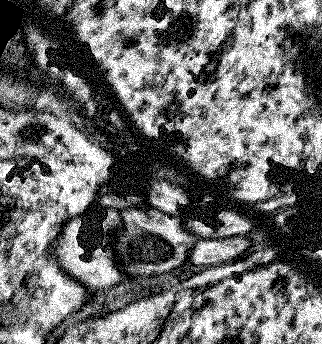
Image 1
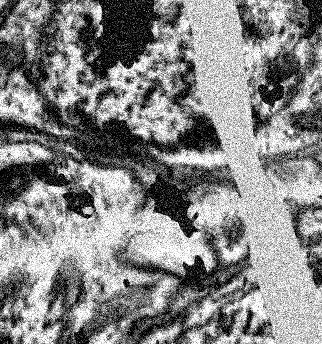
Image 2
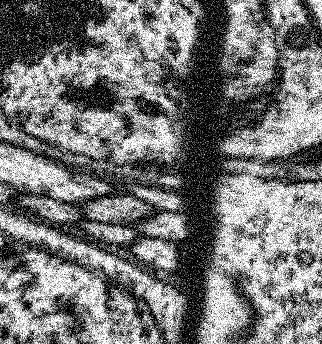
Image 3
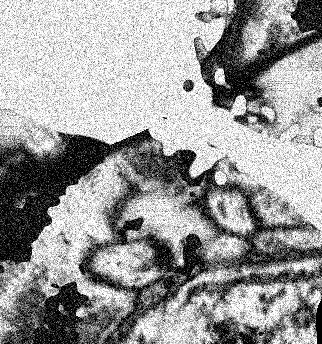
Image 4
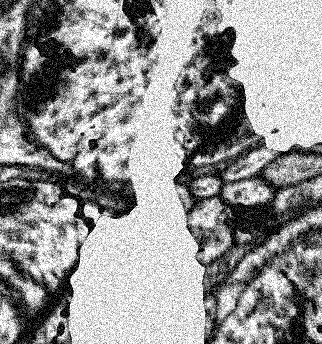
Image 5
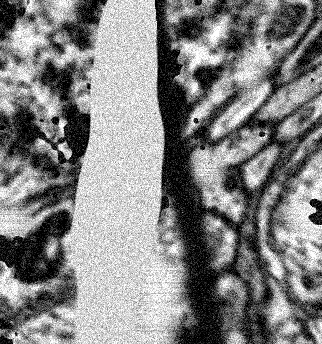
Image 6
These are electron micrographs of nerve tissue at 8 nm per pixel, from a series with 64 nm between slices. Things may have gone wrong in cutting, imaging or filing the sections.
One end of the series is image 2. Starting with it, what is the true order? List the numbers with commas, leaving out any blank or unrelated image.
2, 6, 4, 5, 1, 3

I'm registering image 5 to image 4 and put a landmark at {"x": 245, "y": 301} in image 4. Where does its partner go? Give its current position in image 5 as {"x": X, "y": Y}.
{"x": 303, "y": 266}

